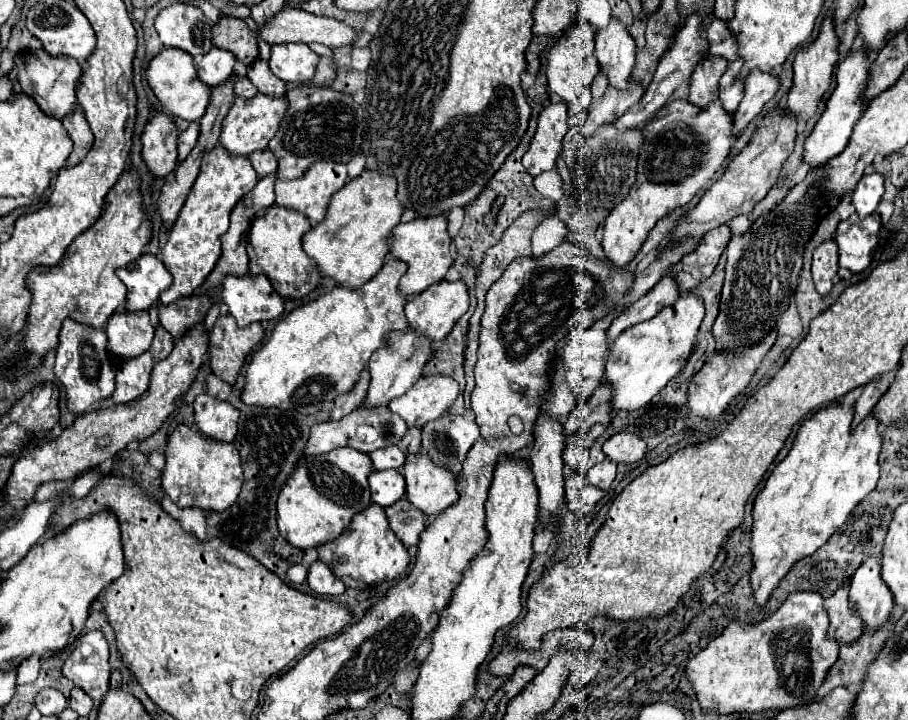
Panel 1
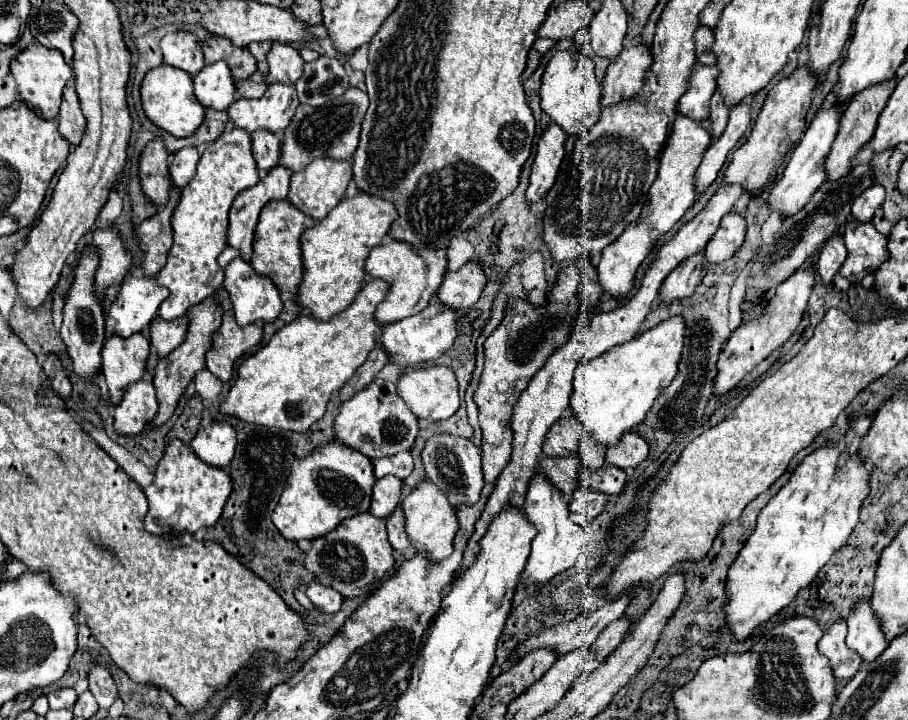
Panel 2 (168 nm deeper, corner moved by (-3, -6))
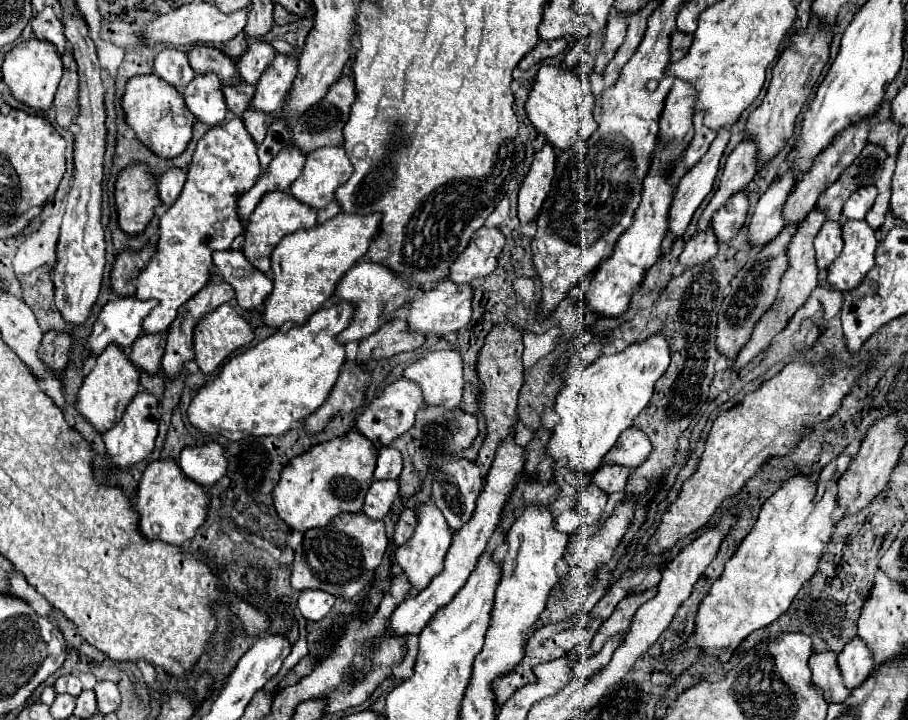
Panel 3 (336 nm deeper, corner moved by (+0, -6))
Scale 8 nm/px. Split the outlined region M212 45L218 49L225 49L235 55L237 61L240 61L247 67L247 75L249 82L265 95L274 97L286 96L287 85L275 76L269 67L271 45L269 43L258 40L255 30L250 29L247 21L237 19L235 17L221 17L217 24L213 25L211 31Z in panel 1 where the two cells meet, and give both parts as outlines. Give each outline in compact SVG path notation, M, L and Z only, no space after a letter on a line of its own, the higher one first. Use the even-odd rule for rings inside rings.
M222 16L213 25L211 40L214 47L230 51L245 67L252 65L259 56L257 34L246 20Z
M258 40L258 50L257 60L247 67L246 77L249 78L249 82L265 95L286 96L288 86L279 77L275 76L269 67L271 45Z

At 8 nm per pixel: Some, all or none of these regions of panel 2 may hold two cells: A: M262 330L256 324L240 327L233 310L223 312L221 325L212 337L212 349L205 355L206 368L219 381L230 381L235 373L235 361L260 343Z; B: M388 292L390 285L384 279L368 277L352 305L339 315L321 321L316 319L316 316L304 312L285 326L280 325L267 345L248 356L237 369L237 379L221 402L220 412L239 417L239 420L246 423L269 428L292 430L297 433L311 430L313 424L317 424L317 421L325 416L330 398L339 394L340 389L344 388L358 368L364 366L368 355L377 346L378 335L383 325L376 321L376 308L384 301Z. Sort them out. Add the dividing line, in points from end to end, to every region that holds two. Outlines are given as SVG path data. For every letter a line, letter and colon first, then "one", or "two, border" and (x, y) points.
A: one
B: one

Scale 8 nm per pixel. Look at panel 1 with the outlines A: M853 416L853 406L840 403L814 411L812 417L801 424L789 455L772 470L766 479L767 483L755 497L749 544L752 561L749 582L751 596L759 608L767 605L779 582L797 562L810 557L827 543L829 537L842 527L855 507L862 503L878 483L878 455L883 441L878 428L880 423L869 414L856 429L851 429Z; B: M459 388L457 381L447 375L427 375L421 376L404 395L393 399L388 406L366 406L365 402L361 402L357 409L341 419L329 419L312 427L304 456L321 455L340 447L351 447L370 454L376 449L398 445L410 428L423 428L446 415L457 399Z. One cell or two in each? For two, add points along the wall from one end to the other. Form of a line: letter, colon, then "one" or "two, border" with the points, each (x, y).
A: one
B: two, border (388, 406), (390, 410), (401, 417), (409, 428)

